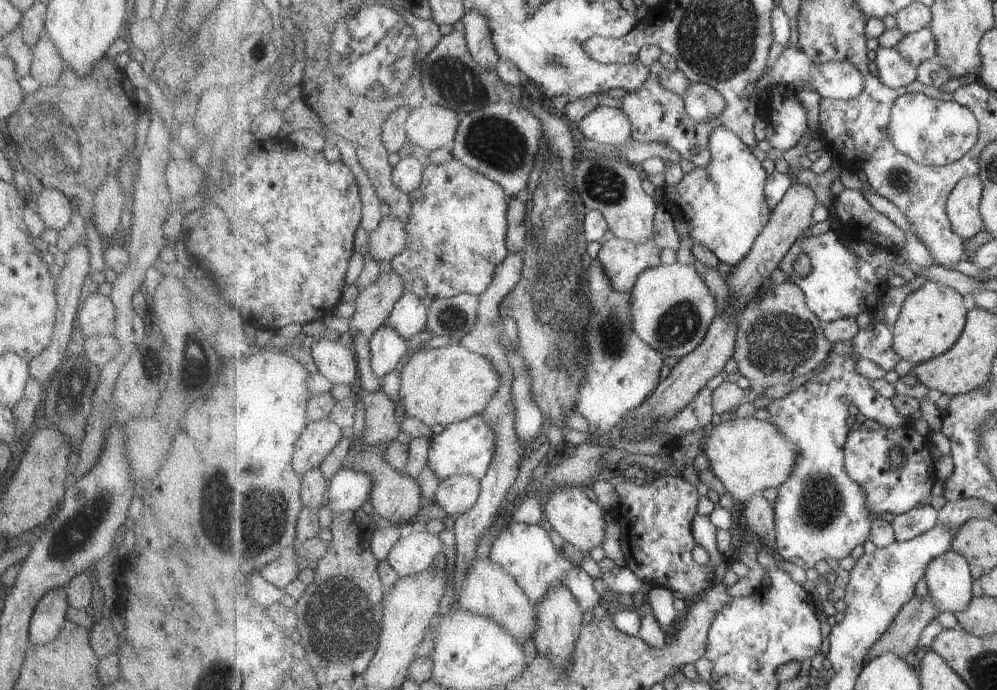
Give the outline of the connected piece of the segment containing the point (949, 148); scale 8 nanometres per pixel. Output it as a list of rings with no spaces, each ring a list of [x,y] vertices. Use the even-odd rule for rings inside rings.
[[[907,93],[899,97],[892,108],[892,120],[888,126],[891,140],[899,150],[924,165],[950,165],[961,160],[977,144],[980,122],[970,108],[953,101],[938,101],[923,93]]]

